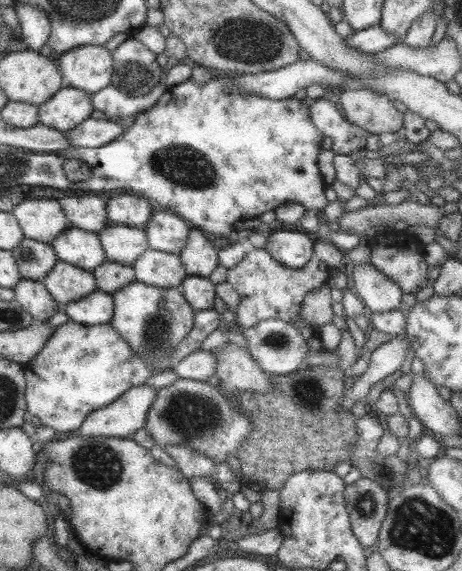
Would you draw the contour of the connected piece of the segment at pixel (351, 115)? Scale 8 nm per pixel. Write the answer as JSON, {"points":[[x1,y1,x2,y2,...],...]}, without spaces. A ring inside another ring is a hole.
{"points":[[345,88,338,99,338,107,349,123,369,134,394,134,403,128,403,114,394,109,393,101,370,89]]}

